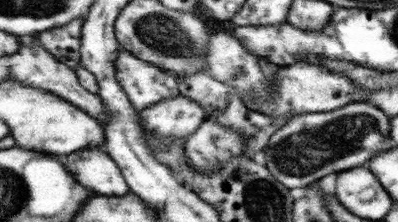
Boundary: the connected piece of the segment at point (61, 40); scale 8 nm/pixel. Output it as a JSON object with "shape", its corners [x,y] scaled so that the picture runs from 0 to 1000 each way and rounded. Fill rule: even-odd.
{"shape":[[[209,81],[176,90],[166,117],[146,117],[126,140],[93,149],[90,158],[60,158],[45,167],[50,194],[95,171],[95,185],[131,239],[146,270],[173,293],[178,311],[201,293],[206,261],[201,252],[204,207],[204,126],[211,99]]]}

